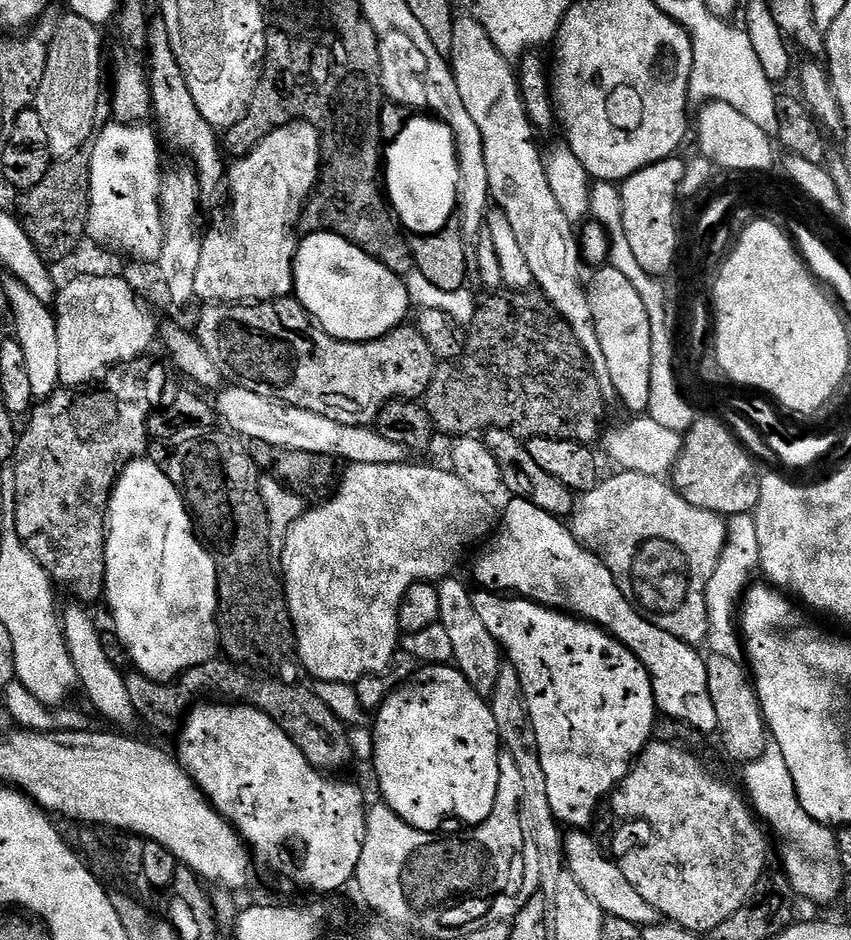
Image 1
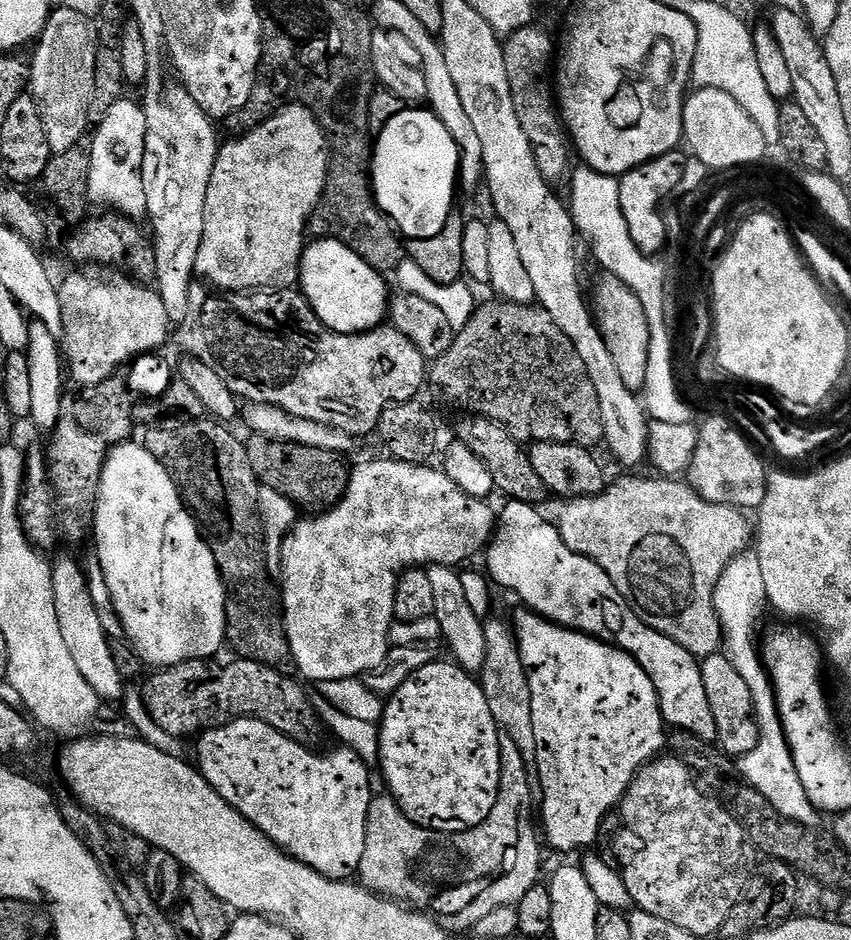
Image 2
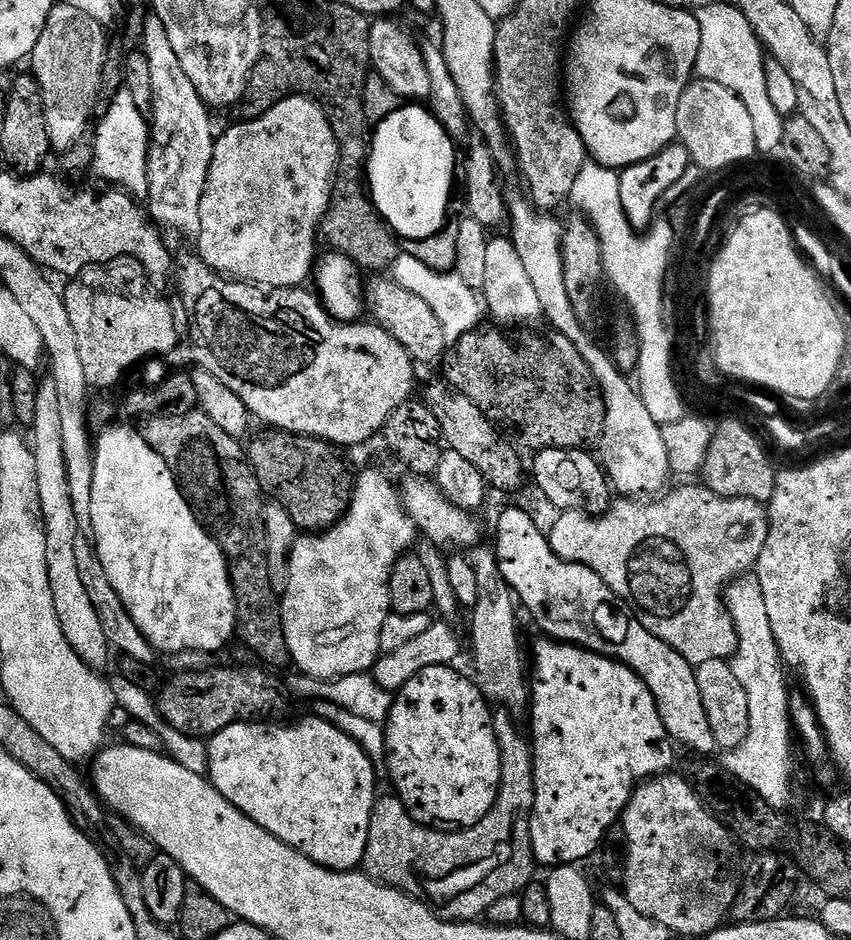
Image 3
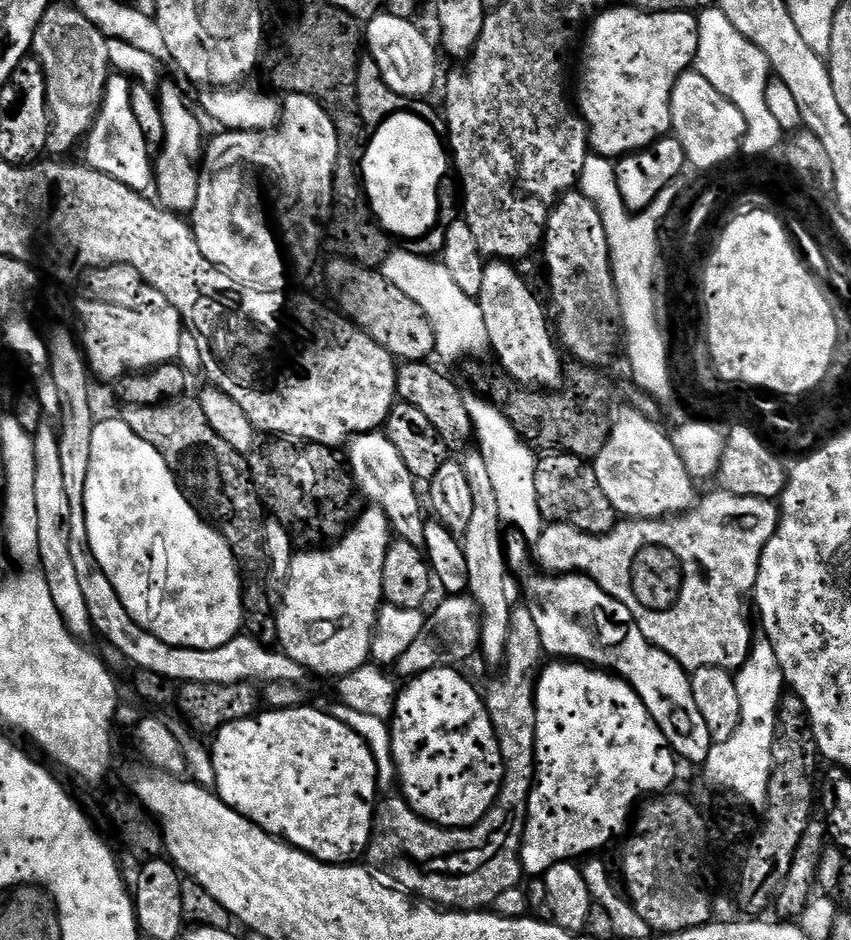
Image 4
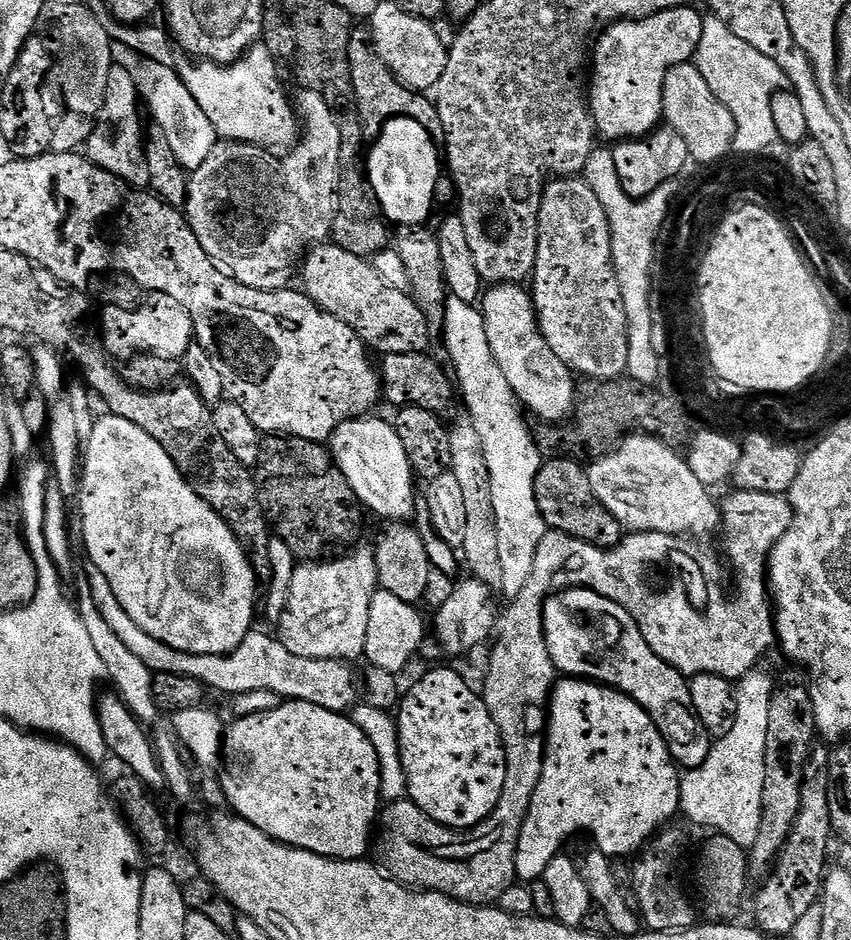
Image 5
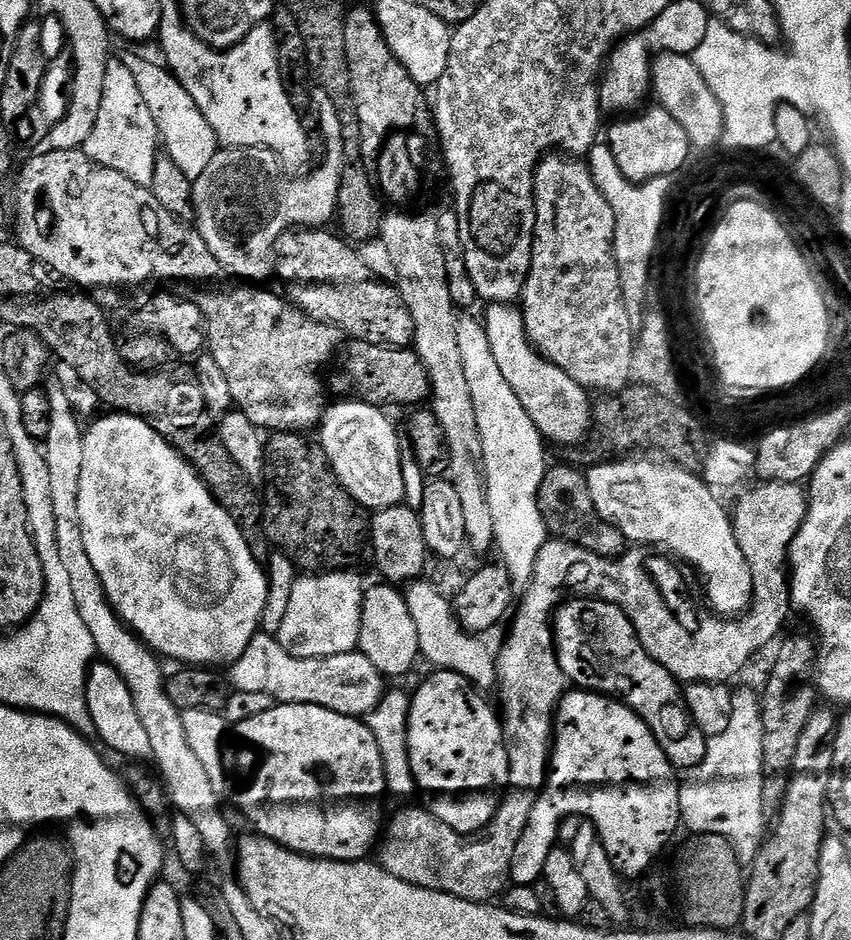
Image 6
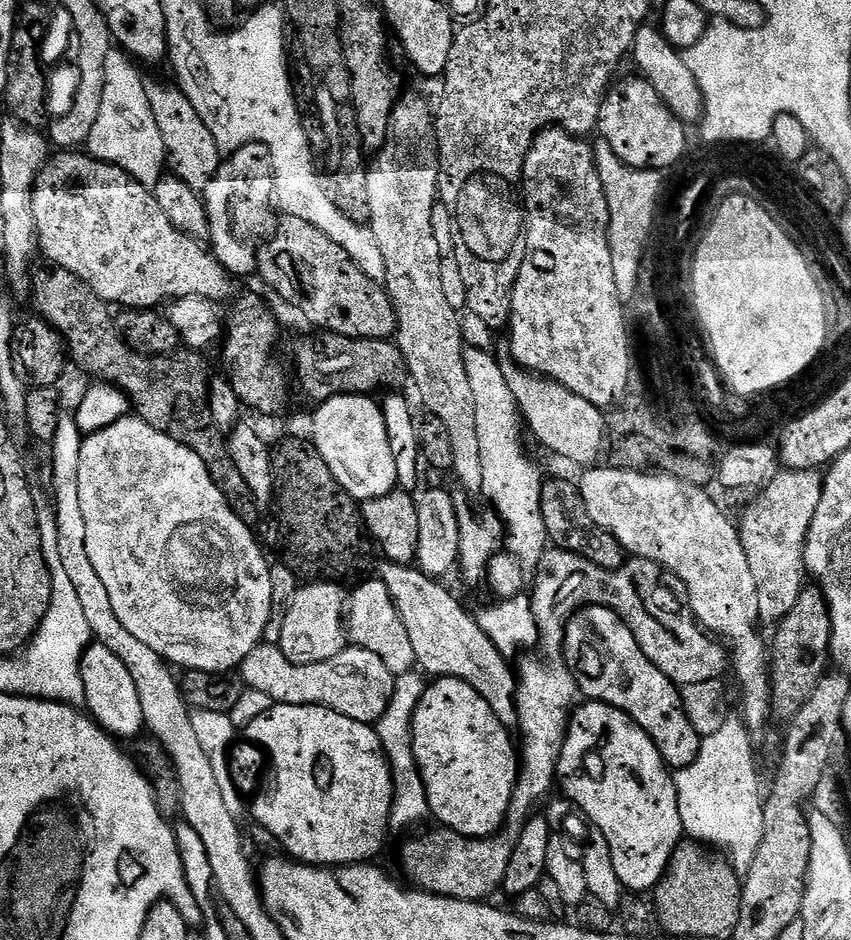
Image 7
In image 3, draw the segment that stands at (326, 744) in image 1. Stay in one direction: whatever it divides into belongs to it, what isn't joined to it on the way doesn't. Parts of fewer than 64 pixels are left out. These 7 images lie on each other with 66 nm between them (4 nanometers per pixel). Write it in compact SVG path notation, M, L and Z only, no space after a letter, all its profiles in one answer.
M209 666L199 672L173 675L172 681L155 697L157 710L167 724L182 734L201 738L217 736L226 726L241 722L256 722L268 718L283 706L282 688L263 667L215 668Z

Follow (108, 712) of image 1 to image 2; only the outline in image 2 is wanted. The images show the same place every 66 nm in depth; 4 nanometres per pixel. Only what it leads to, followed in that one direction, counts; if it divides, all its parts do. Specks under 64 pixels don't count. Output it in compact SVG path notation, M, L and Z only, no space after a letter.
M60 556L52 564L52 585L54 586L54 610L58 614L58 626L62 633L62 638L66 642L68 653L72 655L73 661L78 666L82 678L90 682L90 688L94 694L98 694L101 701L119 701L126 691L124 676L120 673L120 664L116 661L116 656L112 653L113 641L109 640L106 630L102 630L102 621L98 619L98 609L94 607L94 601L90 599L90 586L88 579L84 576L81 561L76 561L72 556Z

